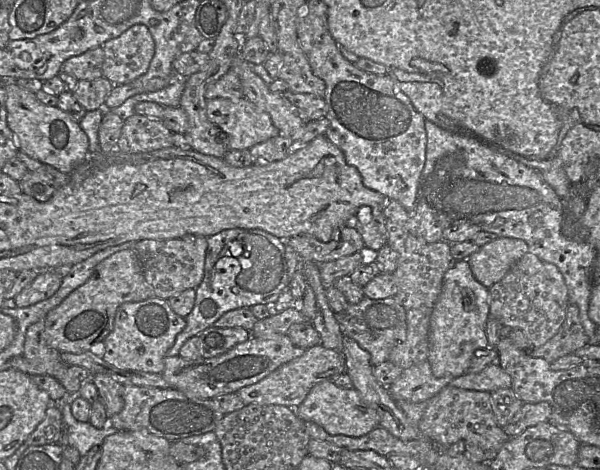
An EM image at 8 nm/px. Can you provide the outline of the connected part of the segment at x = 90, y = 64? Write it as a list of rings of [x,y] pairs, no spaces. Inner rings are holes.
[[[102,46],[70,57],[61,66],[61,71],[77,80],[94,80],[103,76],[104,51]]]

